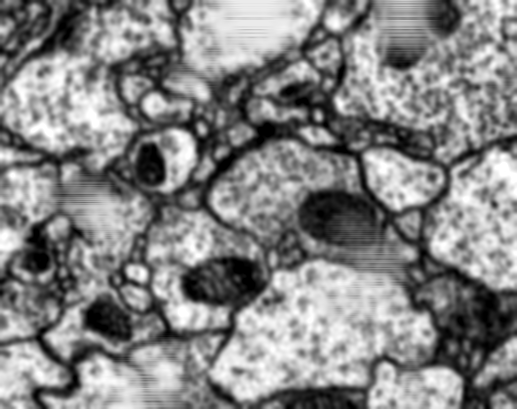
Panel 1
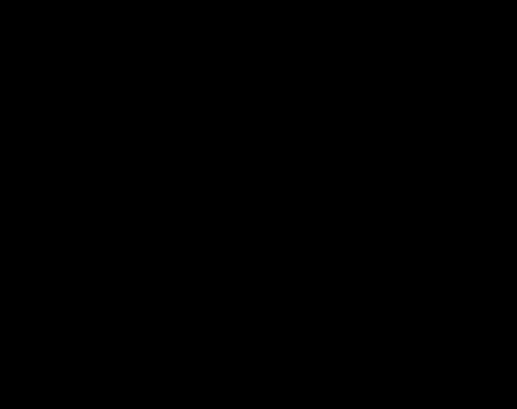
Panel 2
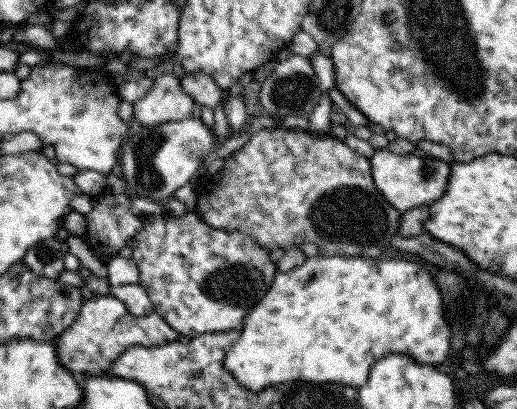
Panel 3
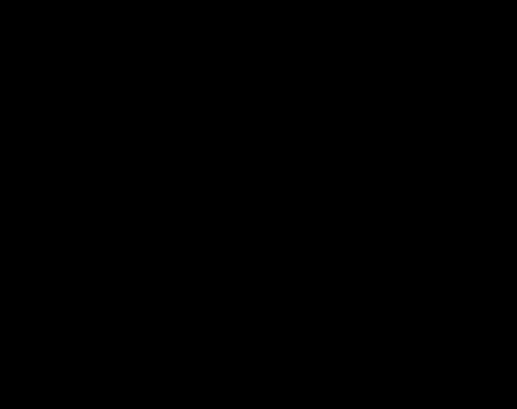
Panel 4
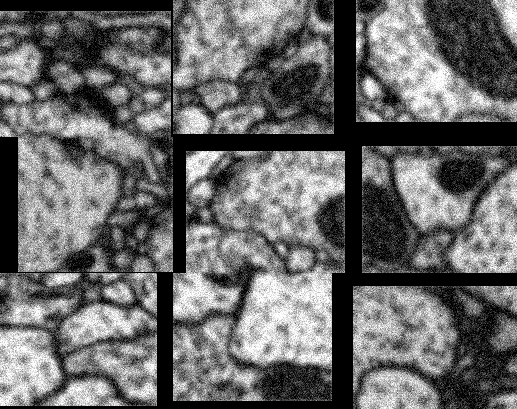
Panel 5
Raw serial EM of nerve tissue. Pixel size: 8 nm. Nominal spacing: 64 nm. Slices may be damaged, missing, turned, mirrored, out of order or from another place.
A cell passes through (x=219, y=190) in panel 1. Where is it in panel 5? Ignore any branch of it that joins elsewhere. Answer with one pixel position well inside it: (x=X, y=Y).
(x=314, y=188)

